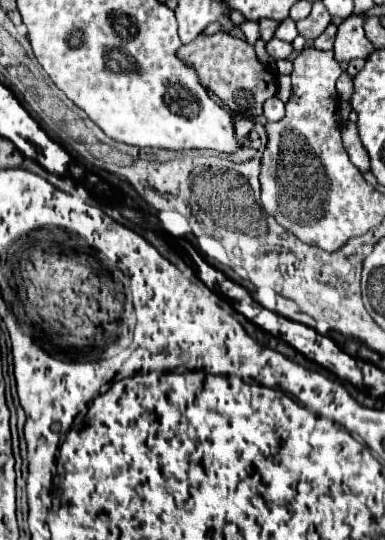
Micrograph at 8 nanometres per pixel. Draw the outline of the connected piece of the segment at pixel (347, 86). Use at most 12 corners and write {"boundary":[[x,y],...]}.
{"boundary":[[343,72],[337,80],[337,94],[349,102],[353,92],[353,78]]}

